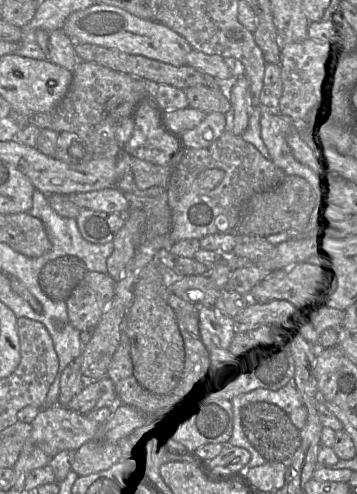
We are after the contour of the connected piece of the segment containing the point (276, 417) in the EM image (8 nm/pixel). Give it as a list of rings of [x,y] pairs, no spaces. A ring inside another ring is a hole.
[[[253,402],[244,407],[241,410],[241,426],[251,445],[269,462],[290,464],[301,445],[300,430],[284,410],[272,403]]]

